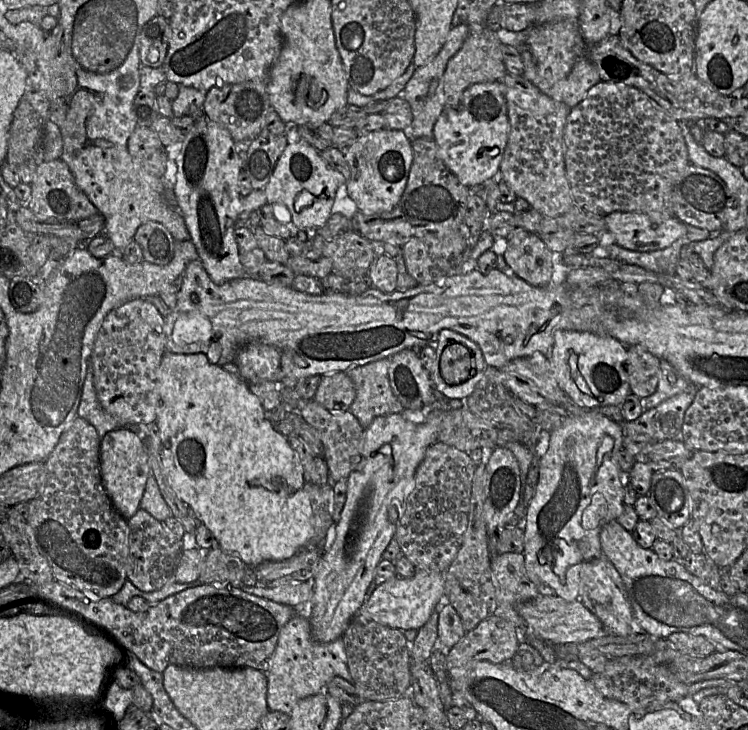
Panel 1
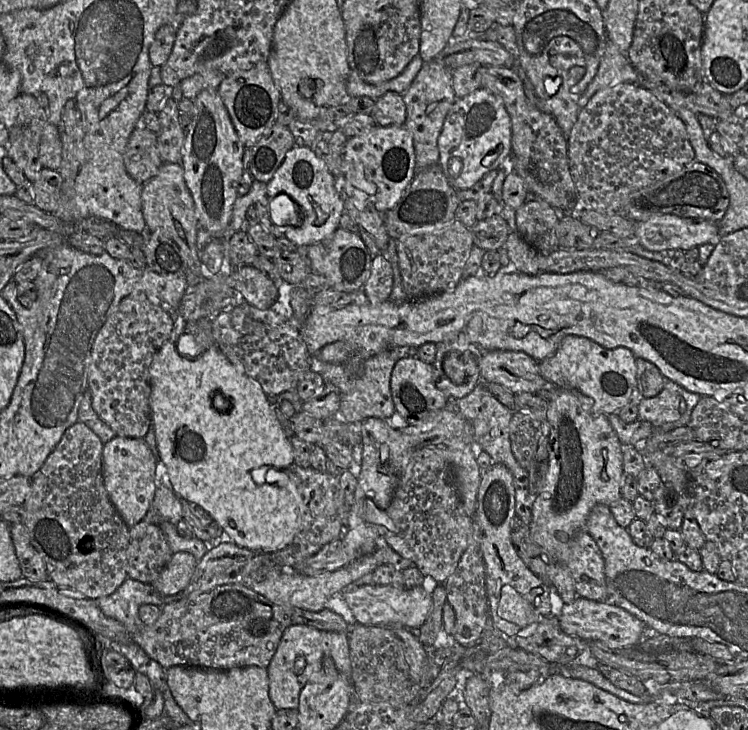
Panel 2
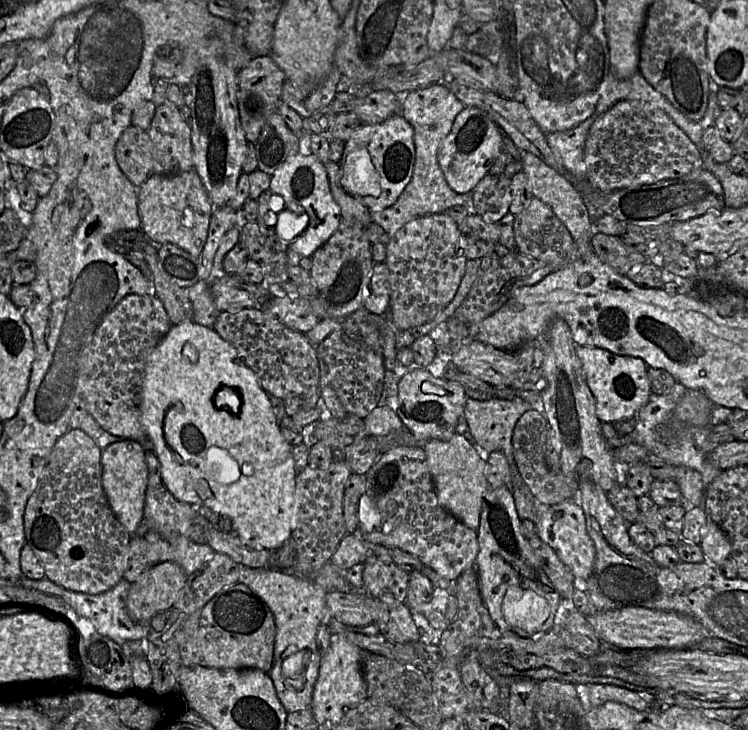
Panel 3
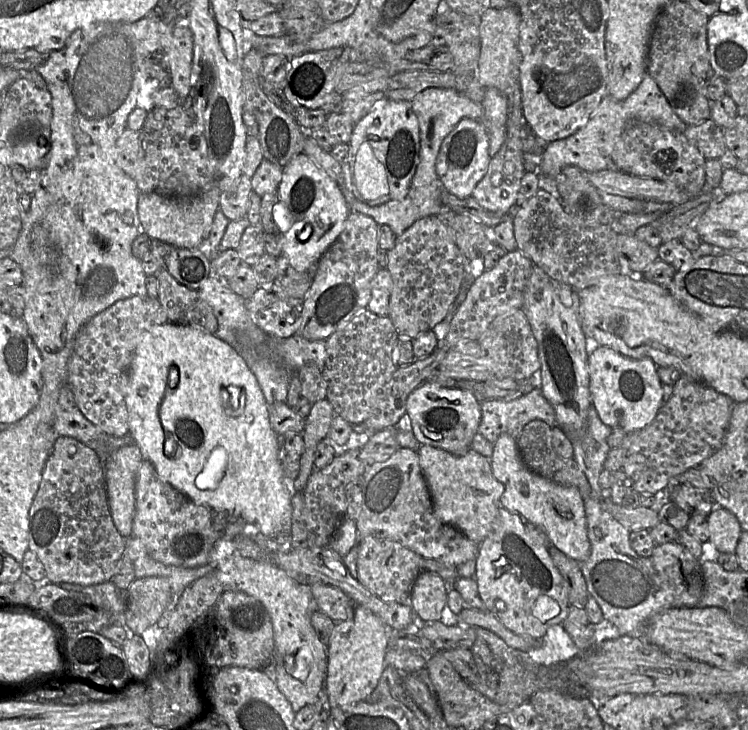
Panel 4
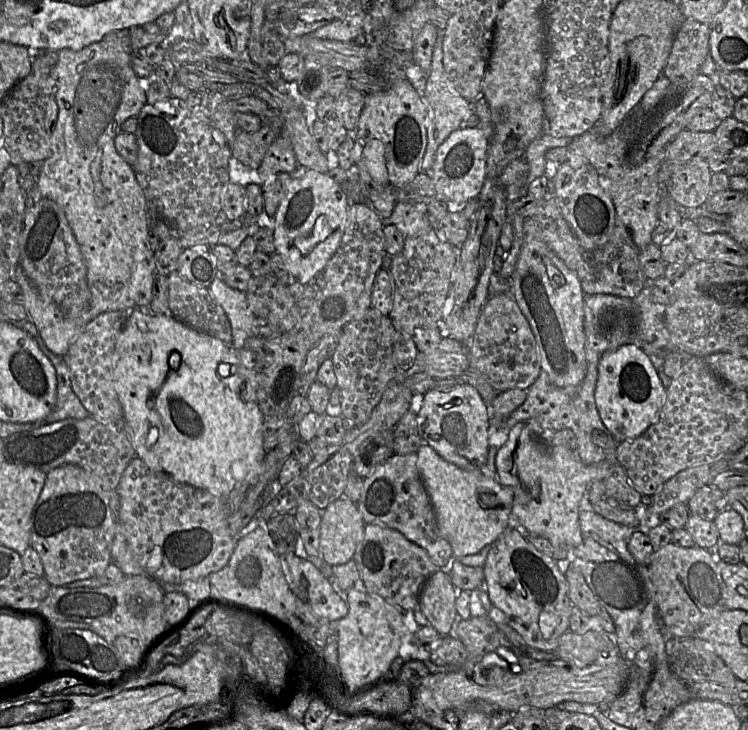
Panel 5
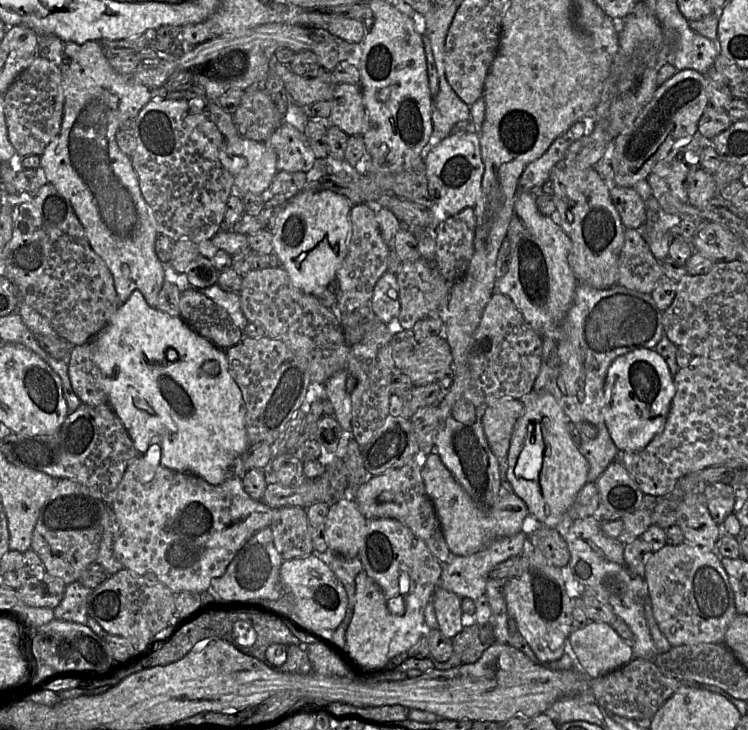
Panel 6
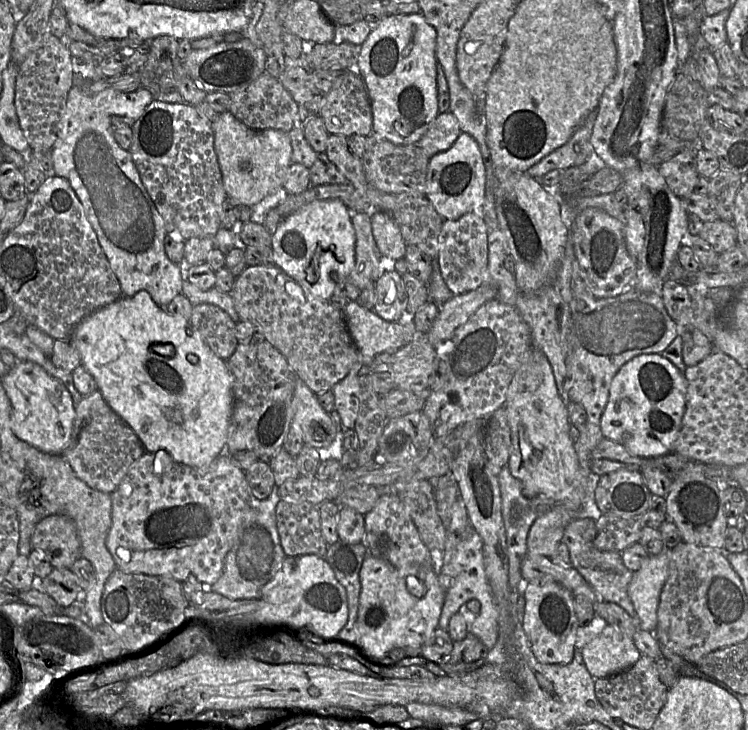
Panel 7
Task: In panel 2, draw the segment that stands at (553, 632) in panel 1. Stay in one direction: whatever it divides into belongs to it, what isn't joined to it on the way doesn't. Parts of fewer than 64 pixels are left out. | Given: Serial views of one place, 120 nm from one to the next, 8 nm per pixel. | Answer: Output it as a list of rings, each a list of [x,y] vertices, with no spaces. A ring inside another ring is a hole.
[[[580,597],[563,606],[558,621],[560,628],[567,635],[588,642],[598,641],[610,649],[623,649],[638,645],[643,631],[648,628],[644,622],[618,606]]]

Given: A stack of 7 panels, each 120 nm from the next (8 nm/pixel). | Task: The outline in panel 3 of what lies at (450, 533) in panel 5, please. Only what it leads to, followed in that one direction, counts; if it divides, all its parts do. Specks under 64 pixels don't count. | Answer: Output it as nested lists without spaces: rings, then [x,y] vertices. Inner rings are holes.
[[[457,433],[447,441],[428,440],[422,448],[426,453],[427,465],[439,505],[468,528],[477,532],[483,499],[490,489],[485,476],[486,461],[482,460],[471,442]]]

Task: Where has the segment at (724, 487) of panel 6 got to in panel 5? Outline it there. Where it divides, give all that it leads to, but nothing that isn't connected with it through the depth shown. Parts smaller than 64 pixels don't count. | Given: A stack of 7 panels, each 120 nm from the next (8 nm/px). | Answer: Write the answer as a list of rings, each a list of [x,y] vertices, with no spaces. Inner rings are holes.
[[[711,483],[697,490],[687,502],[690,513],[709,521],[713,521],[727,506],[726,491]]]

